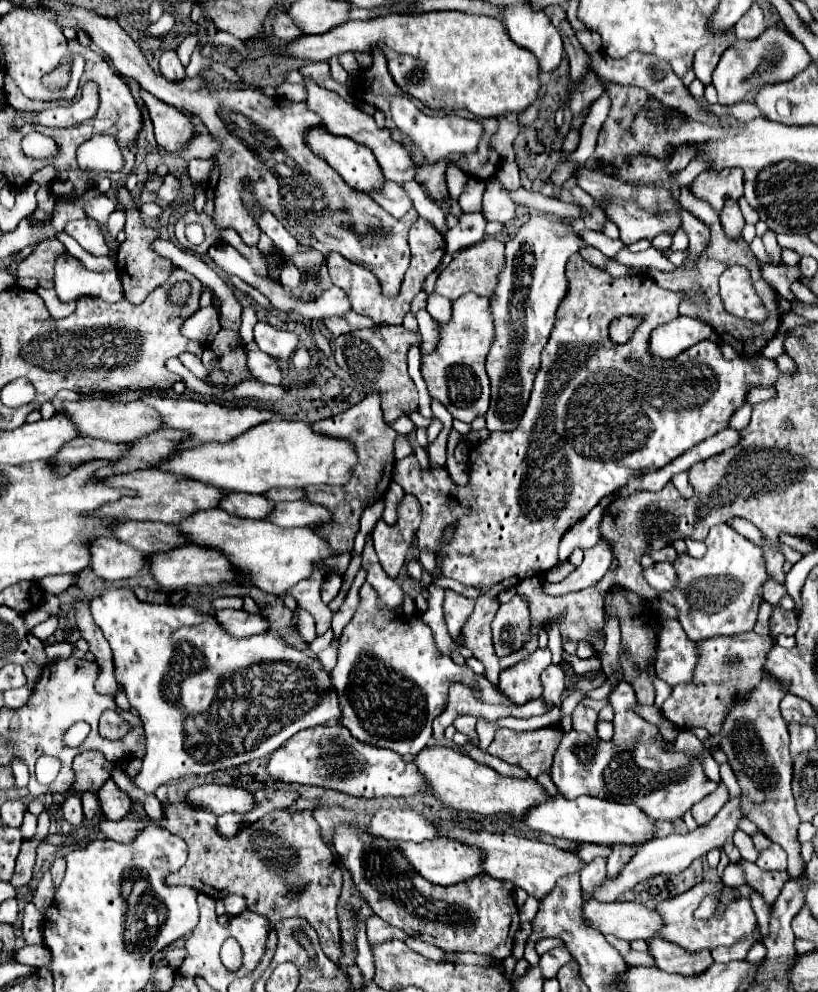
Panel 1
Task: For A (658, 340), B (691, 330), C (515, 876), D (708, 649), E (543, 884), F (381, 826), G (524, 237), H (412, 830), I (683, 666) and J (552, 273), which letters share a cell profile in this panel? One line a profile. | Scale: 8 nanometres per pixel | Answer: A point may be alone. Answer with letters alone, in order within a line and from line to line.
A B
C E
D
F H
G J
I

